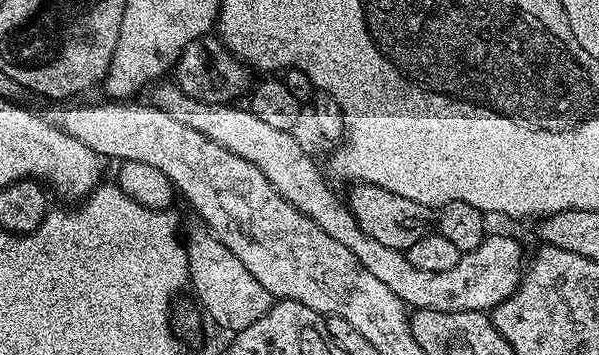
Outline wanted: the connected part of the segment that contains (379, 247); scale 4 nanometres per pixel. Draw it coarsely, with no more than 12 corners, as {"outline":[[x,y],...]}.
{"outline":[[175,83],[151,105],[242,155],[413,310],[495,309],[520,245],[485,236],[450,271],[370,239],[295,132]]}

